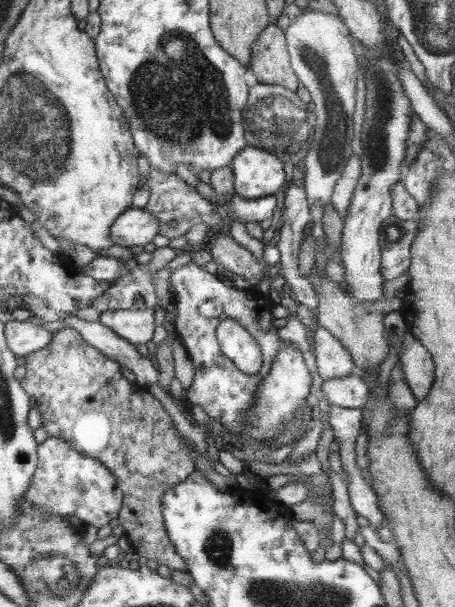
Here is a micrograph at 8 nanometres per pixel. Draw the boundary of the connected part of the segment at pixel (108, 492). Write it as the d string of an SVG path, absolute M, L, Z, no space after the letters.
M48 437L40 445L40 462L33 476L32 486L25 492L25 499L52 516L61 516L87 528L104 528L117 518L124 503L120 482L105 464L94 457L88 458L67 441Z

